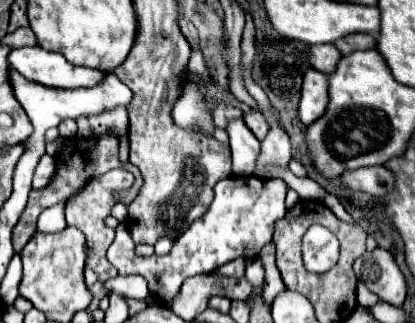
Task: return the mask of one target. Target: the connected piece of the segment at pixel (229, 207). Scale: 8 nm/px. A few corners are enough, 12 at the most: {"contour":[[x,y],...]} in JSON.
{"contour":[[229,176],[169,254],[139,258],[127,225],[107,250],[169,304],[185,278],[255,258],[287,212],[279,178]]}

